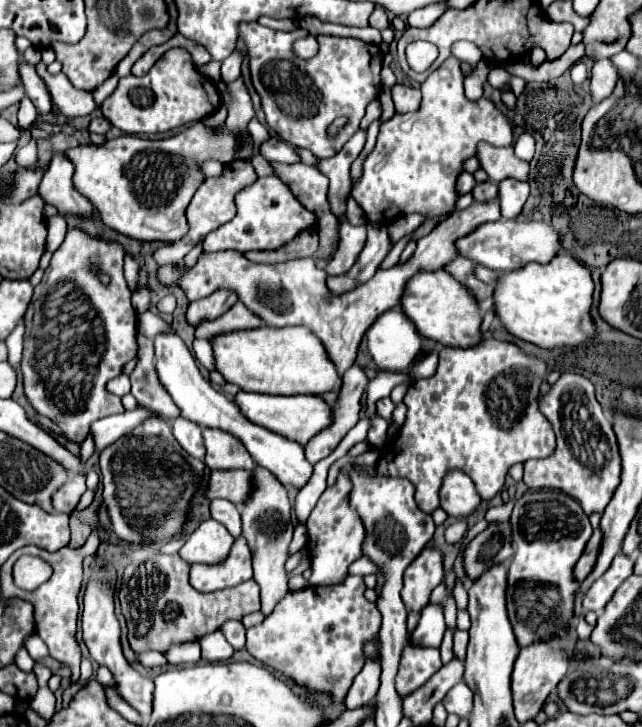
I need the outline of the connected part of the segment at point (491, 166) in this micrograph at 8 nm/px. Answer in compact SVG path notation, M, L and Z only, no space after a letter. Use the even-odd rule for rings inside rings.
M478 143L476 159L480 161L480 167L488 173L490 181L494 183L500 183L506 177L516 177L520 181L526 181L528 177L528 163L518 159L512 147L494 149L488 143Z

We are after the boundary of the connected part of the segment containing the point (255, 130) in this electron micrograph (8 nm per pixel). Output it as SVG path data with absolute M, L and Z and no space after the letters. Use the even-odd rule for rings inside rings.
M254 117L254 119L248 123L248 131L250 131L252 141L254 141L254 153L260 153L260 145L262 145L266 139L270 139L268 129Z

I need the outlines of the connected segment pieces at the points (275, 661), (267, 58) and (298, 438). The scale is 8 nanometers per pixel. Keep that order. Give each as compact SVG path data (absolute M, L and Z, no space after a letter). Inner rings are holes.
M352 575L338 585L288 591L260 625L246 631L246 651L296 685L330 693L340 703L366 663L362 645L380 631L380 613L376 603L366 601L364 589L362 577Z
M242 23L240 27L240 37L246 41L246 55L250 59L252 85L262 99L268 127L282 141L310 149L316 157L326 159L336 155L358 131L366 105L380 95L382 51L378 45L352 37L316 35L318 53L306 61L292 51L292 43L306 35L306 29L284 33L258 23ZM338 117L346 117L348 123L336 135L330 135L328 127Z
M238 391L234 397L236 407L252 423L266 427L286 439L292 439L300 445L308 443L318 431L332 423L332 407L314 395L266 395L266 393L246 393Z

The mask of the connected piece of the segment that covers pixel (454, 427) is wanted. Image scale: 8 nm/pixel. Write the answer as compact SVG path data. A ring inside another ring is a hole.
M486 337L478 347L470 347L470 349L444 347L440 351L440 361L438 361L436 373L430 379L418 379L410 385L410 389L404 397L404 403L408 405L406 421L400 427L400 435L396 435L394 445L382 447L380 461L378 461L378 473L390 475L390 477L410 479L416 487L416 503L426 513L432 513L436 507L440 507L438 505L438 491L442 485L442 477L446 475L448 469L462 469L476 483L480 497L486 501L492 499L494 495L498 495L504 489L506 473L514 463L522 463L528 459L544 459L544 457L550 457L554 453L554 447L556 447L554 431L552 431L550 423L538 411L538 403L536 403L536 399L540 395L538 387L542 381L546 381L546 373L548 373L548 369L546 369L544 361L528 357L516 345L506 343L506 341L496 341L492 337ZM516 373L526 375L524 411L512 423L512 427L502 429L502 427L498 427L498 421L490 415L484 393L486 393L488 385L498 375L510 377Z

